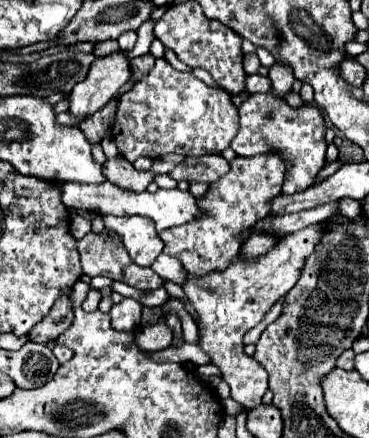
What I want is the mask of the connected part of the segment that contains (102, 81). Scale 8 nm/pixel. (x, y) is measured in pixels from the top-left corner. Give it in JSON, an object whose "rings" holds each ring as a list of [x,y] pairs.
{"rings":[[[117,52],[105,58],[97,58],[83,82],[79,82],[69,94],[69,114],[79,122],[99,112],[131,78],[127,52]]]}

